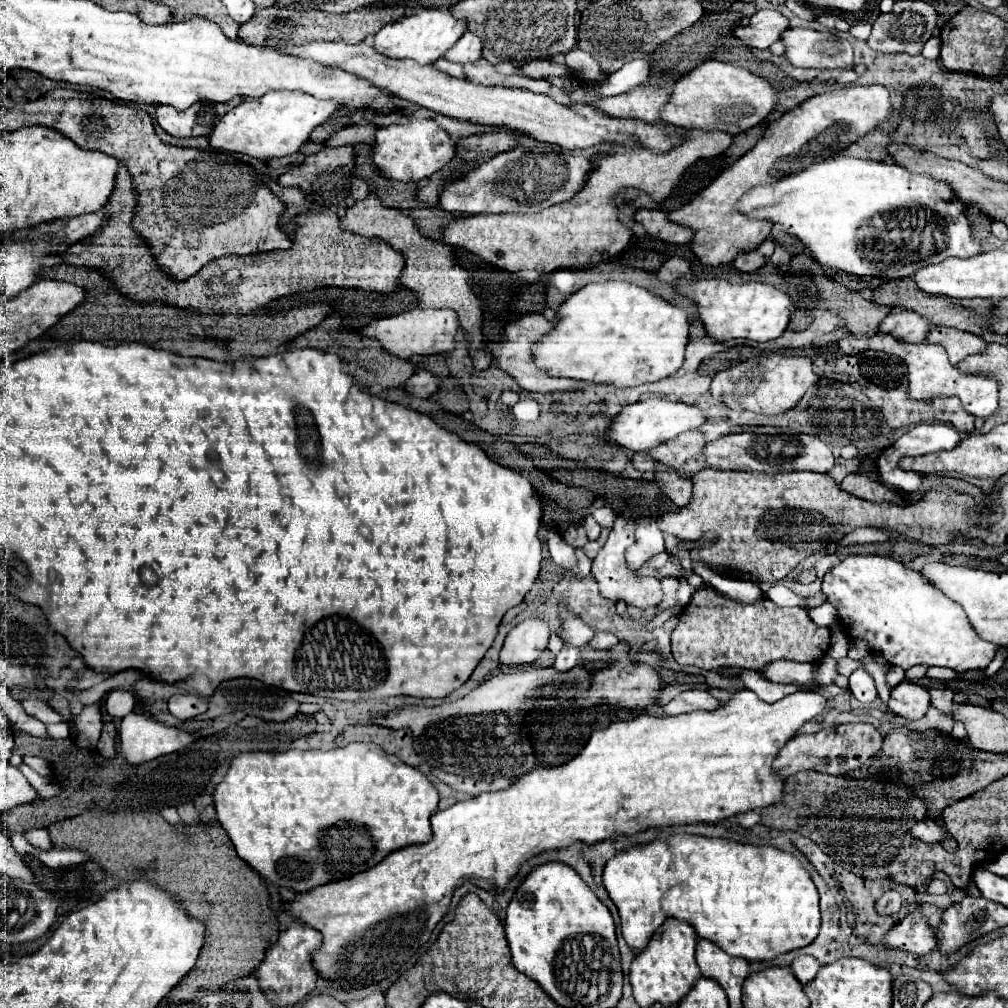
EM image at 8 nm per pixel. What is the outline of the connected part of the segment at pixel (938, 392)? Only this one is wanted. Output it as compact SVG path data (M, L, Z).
M873 334L873 336L845 336L837 342L837 346L841 348L841 352L845 354L857 354L863 350L881 350L881 352L889 352L889 354L897 354L899 358L903 358L903 362L907 364L909 372L909 396L915 400L931 400L933 396L959 396L963 402L963 408L967 412L971 412L973 416L981 416L981 418L989 418L997 406L997 394L999 394L999 384L997 378L989 376L989 374L965 374L961 372L957 366L953 366L949 362L949 356L945 352L945 348L941 344L929 344L929 342L921 342L921 344L905 344L903 340L895 340L889 334Z

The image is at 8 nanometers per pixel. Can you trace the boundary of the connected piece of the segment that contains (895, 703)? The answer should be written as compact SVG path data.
M901 682L891 690L889 710L907 720L919 720L929 708L929 692L913 682Z

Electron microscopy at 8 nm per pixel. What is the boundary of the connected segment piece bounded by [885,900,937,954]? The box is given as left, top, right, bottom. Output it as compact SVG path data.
M917 900L909 902L905 918L889 930L889 934L885 936L885 944L889 948L907 950L911 954L927 954L937 946L935 930L921 914L921 904Z

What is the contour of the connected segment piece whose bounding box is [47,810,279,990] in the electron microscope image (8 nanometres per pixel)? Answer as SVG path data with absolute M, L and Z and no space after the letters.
M83 812L81 816L63 820L61 826L51 824L47 828L49 838L53 842L53 848L75 848L81 850L89 856L91 862L99 864L105 872L105 878L95 886L93 890L101 892L105 888L115 888L121 882L127 882L127 876L141 876L145 874L149 880L155 884L163 886L165 890L171 890L183 904L185 910L205 922L205 942L201 948L201 954L197 958L195 968L183 978L187 986L195 988L211 988L217 990L223 984L227 984L233 978L247 976L251 974L261 960L265 958L267 944L275 942L279 936L279 924L277 916L271 908L271 896L269 890L265 888L263 878L245 862L237 856L229 836L221 828L217 820L203 822L197 820L195 824L185 824L185 826L175 826L163 820L157 812L113 812L113 814L97 814L97 812Z

